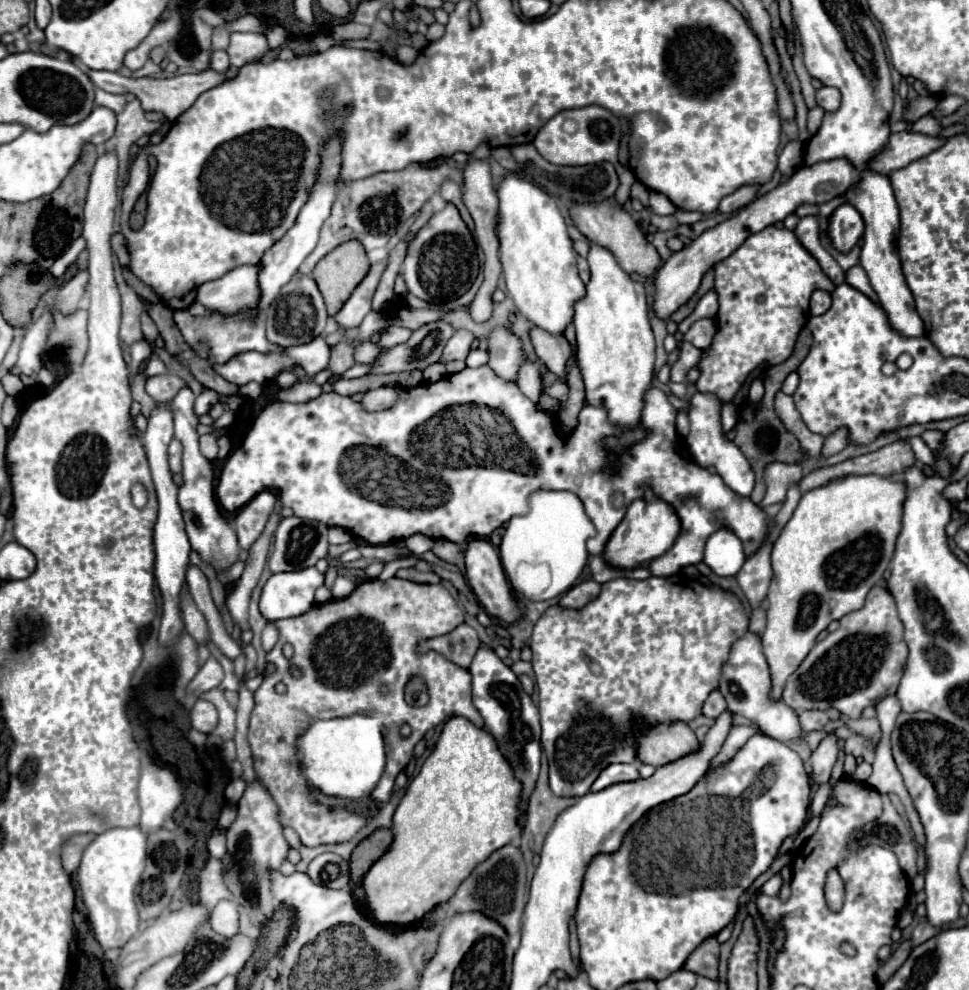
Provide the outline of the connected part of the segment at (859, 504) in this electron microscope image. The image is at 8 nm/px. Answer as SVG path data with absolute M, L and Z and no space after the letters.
M846 475L846 477L840 477L840 479L832 479L830 483L822 485L822 487L816 487L812 491L806 491L794 511L794 515L790 517L790 521L784 525L784 529L780 531L778 539L774 541L774 547L772 547L772 569L774 569L774 577L772 577L772 583L770 583L770 589L768 589L768 601L770 601L770 607L768 607L768 625L766 625L766 631L764 631L764 639L762 639L762 649L764 649L764 655L766 655L766 661L770 665L770 673L772 673L772 685L774 685L774 697L780 699L782 695L782 689L784 689L784 683L786 679L790 677L790 673L794 673L794 669L798 669L798 665L804 661L804 657L810 653L810 649L814 647L816 643L816 637L830 625L830 621L834 619L840 619L844 617L846 613L850 611L856 611L864 605L864 599L868 595L868 591L880 581L882 573L886 571L888 563L892 561L894 557L894 549L896 549L896 539L900 535L900 529L902 529L902 511L904 511L904 501L906 501L906 483L902 479L894 479L894 477L882 477L882 475Z

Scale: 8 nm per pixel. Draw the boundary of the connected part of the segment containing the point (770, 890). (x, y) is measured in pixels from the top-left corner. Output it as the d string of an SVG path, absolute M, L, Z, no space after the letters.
M778 871L778 873L774 873L772 879L768 879L768 881L762 885L762 891L764 891L766 895L776 895L776 893L780 891L780 887L782 887L782 877L780 877L780 871Z

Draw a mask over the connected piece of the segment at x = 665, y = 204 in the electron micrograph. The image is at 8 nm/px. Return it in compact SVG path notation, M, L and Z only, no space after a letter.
M650 191L650 207L656 215L674 215L676 213L676 207L672 205L672 201L666 195L656 193L656 191Z

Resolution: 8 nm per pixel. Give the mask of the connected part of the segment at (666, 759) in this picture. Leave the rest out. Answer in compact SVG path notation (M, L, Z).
M686 723L642 729L638 735L638 745L638 759L654 767L668 765L700 749L700 741Z

